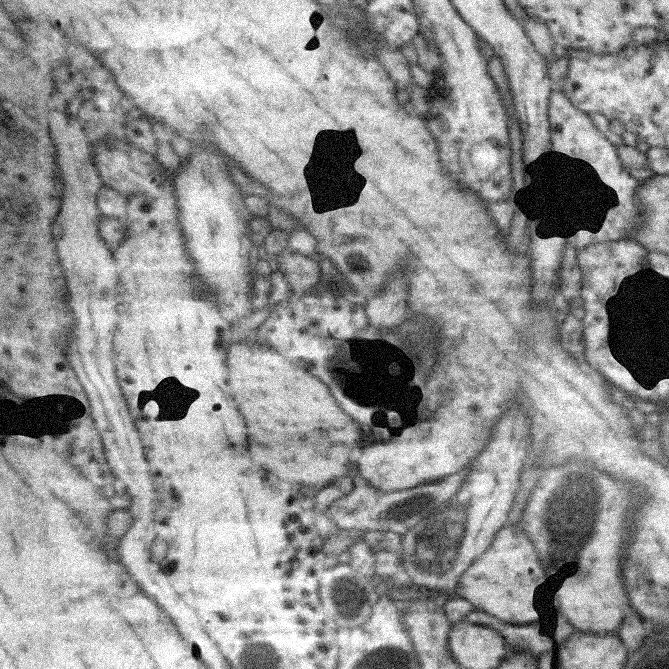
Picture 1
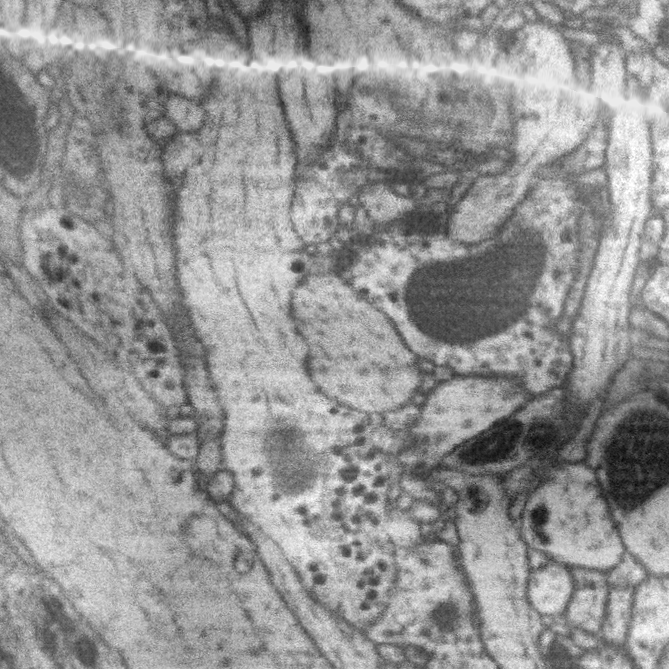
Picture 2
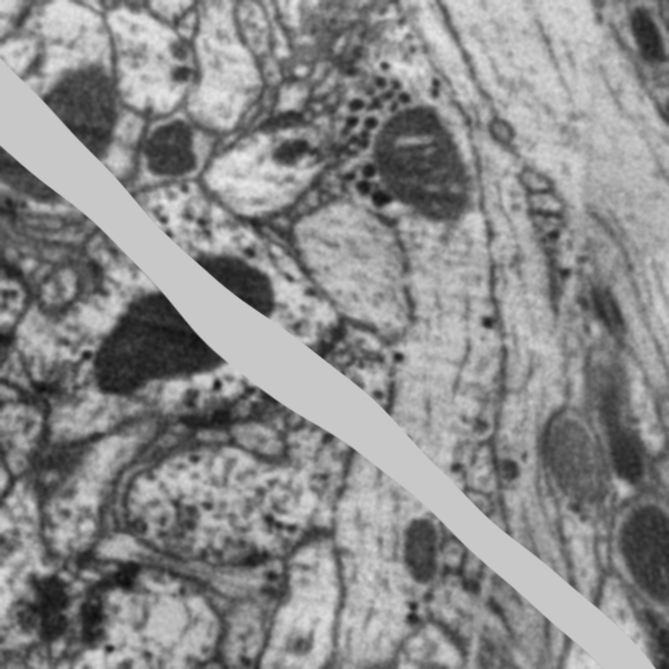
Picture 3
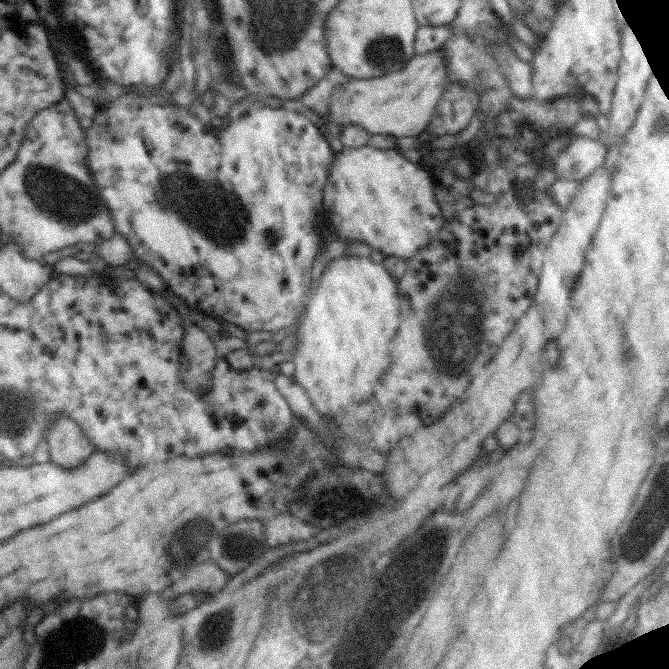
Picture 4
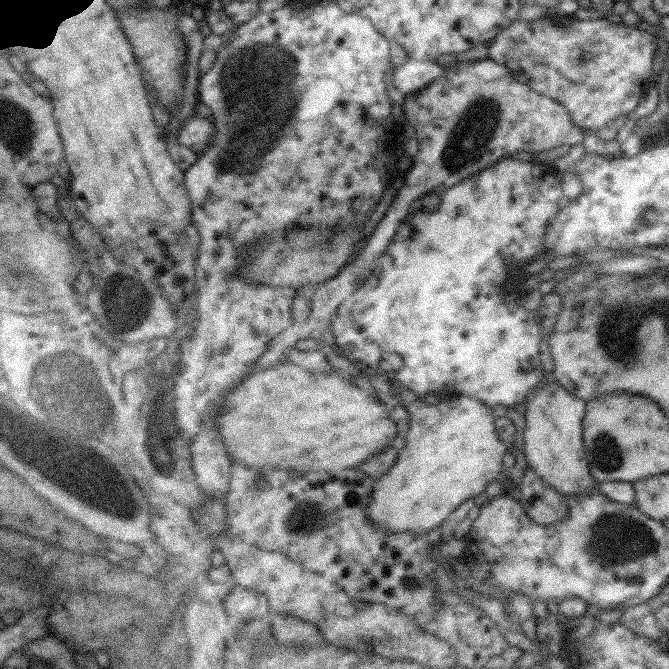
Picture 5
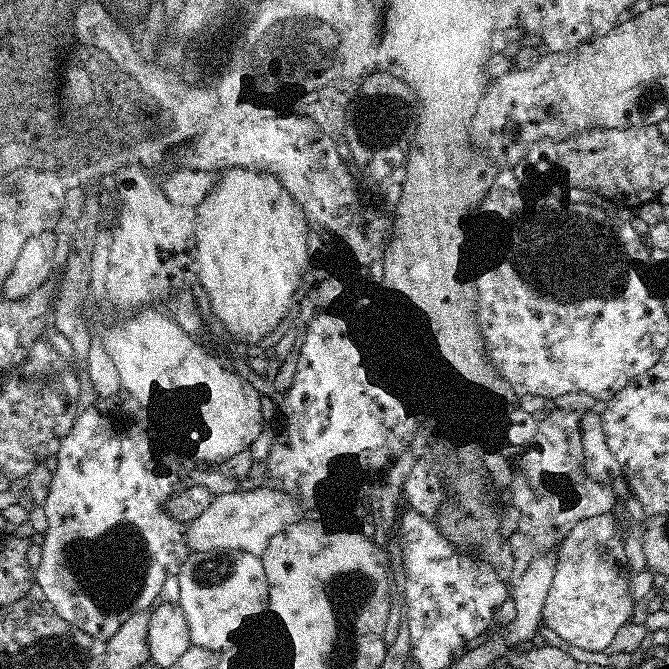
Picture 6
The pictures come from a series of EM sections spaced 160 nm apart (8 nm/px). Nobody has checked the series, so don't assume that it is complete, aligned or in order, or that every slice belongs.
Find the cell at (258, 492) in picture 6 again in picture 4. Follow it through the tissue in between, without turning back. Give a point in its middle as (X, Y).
(401, 101)

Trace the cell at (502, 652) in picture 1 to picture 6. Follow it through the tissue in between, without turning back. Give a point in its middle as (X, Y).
(167, 639)

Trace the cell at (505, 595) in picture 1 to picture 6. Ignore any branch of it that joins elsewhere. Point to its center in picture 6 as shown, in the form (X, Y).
(224, 596)

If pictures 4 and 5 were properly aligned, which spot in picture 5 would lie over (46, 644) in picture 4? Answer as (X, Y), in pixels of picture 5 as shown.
(23, 108)

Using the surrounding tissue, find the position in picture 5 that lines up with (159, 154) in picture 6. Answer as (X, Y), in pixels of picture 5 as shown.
(188, 526)

